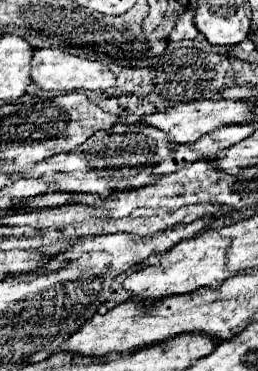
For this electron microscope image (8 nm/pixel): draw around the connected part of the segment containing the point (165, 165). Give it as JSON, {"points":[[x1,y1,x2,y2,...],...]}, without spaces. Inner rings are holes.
{"points":[[166,158,155,164,153,174,156,176,167,175,181,169,181,164,171,163,171,158]]}

